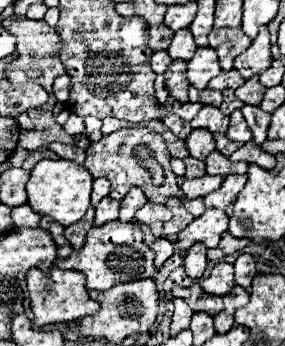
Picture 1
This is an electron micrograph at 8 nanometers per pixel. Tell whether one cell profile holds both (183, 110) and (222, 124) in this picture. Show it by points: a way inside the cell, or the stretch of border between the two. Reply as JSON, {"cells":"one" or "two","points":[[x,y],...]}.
{"cells":"two","points":[[190,122],[200,112],[200,109],[202,109],[203,105]]}

